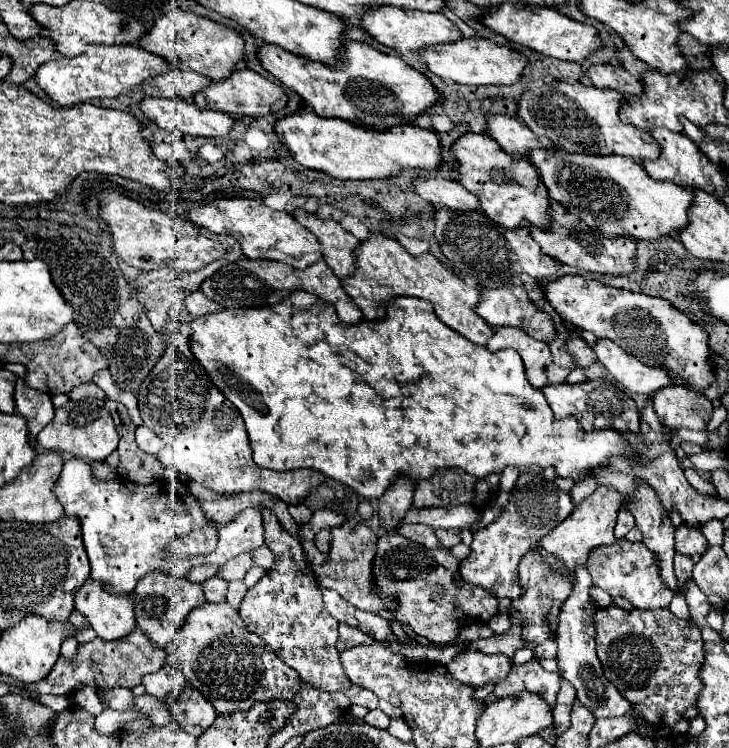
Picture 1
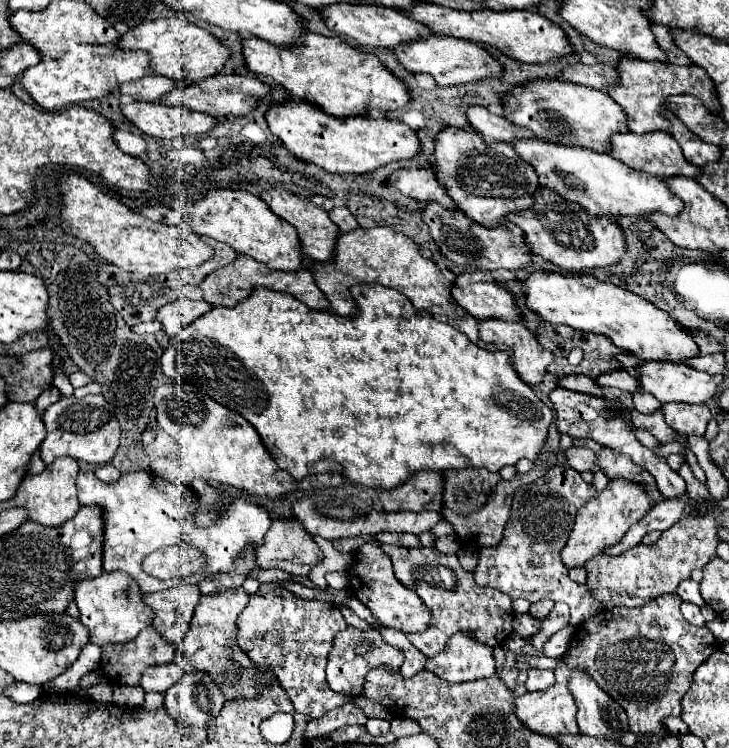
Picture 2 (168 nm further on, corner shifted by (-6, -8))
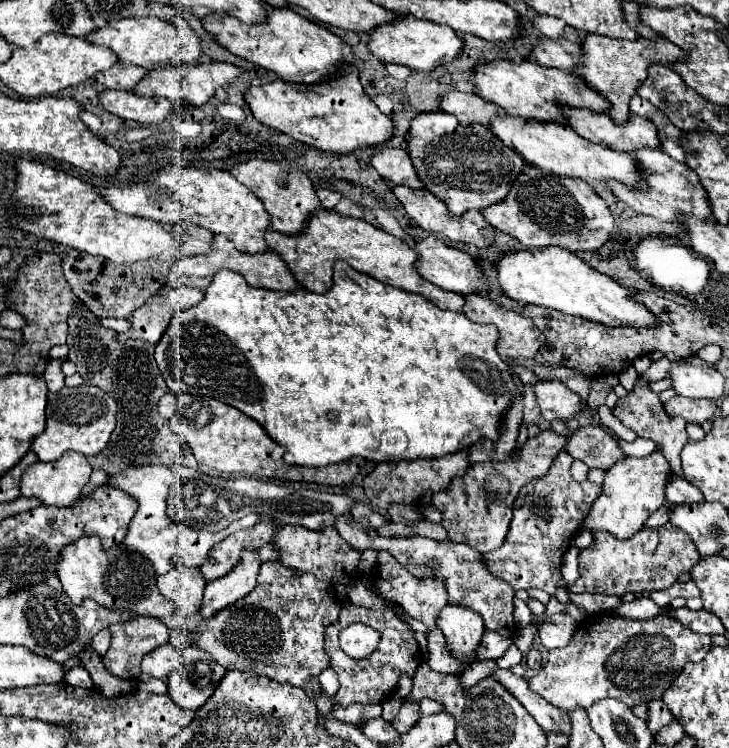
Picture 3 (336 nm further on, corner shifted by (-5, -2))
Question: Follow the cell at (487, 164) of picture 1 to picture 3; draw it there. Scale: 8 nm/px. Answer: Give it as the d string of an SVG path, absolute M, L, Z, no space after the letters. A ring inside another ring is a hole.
M444 111L414 117L408 153L426 189L442 199L456 217L470 209L482 211L500 203L510 193L516 175L520 175L524 167L524 159L514 153L514 149L506 147L488 127L474 125L466 129L454 115Z

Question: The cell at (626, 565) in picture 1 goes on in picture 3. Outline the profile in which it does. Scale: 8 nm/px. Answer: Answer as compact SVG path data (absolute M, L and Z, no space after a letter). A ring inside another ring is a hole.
M666 523L658 529L640 529L630 539L616 539L610 533L594 533L594 547L580 551L580 579L570 585L572 593L606 593L606 595L626 595L626 593L652 593L672 587L680 573L690 571L698 561L700 553L694 541L678 527Z

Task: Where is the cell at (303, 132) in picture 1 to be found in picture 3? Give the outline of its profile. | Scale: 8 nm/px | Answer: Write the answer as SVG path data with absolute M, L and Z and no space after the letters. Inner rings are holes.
M344 67L334 81L318 85L298 85L264 77L254 79L246 93L246 101L260 123L320 151L348 155L356 149L376 147L394 137L392 117L384 115L362 91L354 67Z

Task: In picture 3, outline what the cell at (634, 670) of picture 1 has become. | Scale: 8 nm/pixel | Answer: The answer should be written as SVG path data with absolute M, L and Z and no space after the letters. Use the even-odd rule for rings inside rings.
M616 613L586 617L572 641L562 649L548 651L544 667L528 679L528 687L550 705L570 713L576 707L588 709L598 699L618 699L630 709L638 703L662 699L688 661L702 661L712 647L712 639L694 633L680 621L658 615L636 621Z

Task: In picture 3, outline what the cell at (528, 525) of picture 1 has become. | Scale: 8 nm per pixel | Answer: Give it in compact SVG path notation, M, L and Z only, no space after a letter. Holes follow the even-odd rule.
M562 451L544 477L534 479L520 489L514 501L514 519L502 547L484 555L486 569L494 577L510 583L514 591L538 587L550 595L556 595L558 589L570 593L570 587L560 573L562 557L572 545L574 533L580 529L580 513L584 513L590 507L590 501L595 501L602 492L602 486L589 480L580 485L574 483L570 463L572 457Z

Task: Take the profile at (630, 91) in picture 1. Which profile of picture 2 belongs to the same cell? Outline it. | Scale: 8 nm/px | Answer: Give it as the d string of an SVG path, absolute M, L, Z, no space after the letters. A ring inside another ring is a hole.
M575 63L575 65L565 67L559 77L563 81L579 83L579 85L593 87L593 89L605 89L607 85L619 83L619 77L617 77L615 69L611 65L607 65L607 63L595 63L595 65Z

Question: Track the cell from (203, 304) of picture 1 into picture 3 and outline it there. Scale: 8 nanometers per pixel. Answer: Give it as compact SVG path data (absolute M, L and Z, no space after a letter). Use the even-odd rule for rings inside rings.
M162 287L142 309L136 309L128 321L132 329L128 333L120 333L120 341L126 337L144 339L148 343L158 343L162 333L168 329L174 313L182 309L190 309L204 299L204 291L192 287Z

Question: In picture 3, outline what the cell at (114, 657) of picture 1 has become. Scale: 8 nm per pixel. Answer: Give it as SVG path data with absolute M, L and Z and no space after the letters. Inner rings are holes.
M132 617L122 623L112 623L108 629L112 633L112 641L110 641L108 653L102 657L102 663L112 675L128 681L136 681L140 677L140 661L146 653L170 641L168 627L154 617Z

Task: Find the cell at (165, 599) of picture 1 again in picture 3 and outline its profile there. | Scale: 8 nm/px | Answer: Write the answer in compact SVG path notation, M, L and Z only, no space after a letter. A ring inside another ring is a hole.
M172 569L158 577L158 591L170 599L182 617L198 613L204 593L204 577L200 569Z

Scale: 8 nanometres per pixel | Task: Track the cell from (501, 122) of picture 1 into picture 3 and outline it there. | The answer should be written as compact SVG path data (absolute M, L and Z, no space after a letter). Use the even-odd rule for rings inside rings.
M450 91L442 97L440 105L442 105L442 111L456 115L464 127L470 127L476 123L488 127L498 117L498 107L494 103L486 103L482 97L472 93Z

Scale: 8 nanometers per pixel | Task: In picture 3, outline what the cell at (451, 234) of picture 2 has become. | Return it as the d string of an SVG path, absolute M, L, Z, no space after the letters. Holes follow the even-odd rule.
M394 187L392 189L394 195L400 199L400 203L404 205L406 213L426 231L434 233L434 235L444 235L448 241L452 243L464 243L464 245L474 245L478 249L486 249L490 245L494 245L496 239L496 229L486 221L486 217L482 215L482 211L468 211L462 217L454 217L446 205L442 205L442 201L438 201L438 197L434 197L428 189L410 189L410 187Z

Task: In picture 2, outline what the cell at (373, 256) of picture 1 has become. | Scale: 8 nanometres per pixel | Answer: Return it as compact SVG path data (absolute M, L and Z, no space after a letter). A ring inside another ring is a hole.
M357 227L349 233L339 233L339 239L335 241L335 259L331 263L315 263L315 261L303 261L307 269L313 271L315 283L325 293L327 301L331 303L333 313L343 317L353 317L357 313L357 307L351 299L349 289L357 283L379 283L383 287L397 289L403 293L417 309L429 311L435 319L453 325L455 329L463 331L473 343L479 343L479 347L489 351L507 351L507 346L485 344L479 341L479 323L475 317L471 317L463 307L455 303L451 297L451 283L445 281L437 265L429 259L423 259L419 255L417 245L407 235L393 231L391 227L371 227L363 229Z

